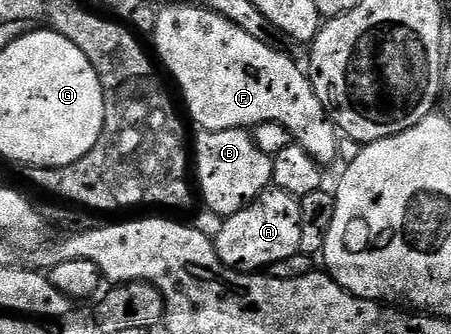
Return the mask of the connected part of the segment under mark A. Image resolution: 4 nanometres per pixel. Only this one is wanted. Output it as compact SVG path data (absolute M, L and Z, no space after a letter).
M270 187L260 193L255 200L245 205L239 212L225 218L223 231L215 239L217 254L228 269L242 271L265 271L269 266L279 263L283 259L291 259L291 255L301 252L301 202L287 191Z

